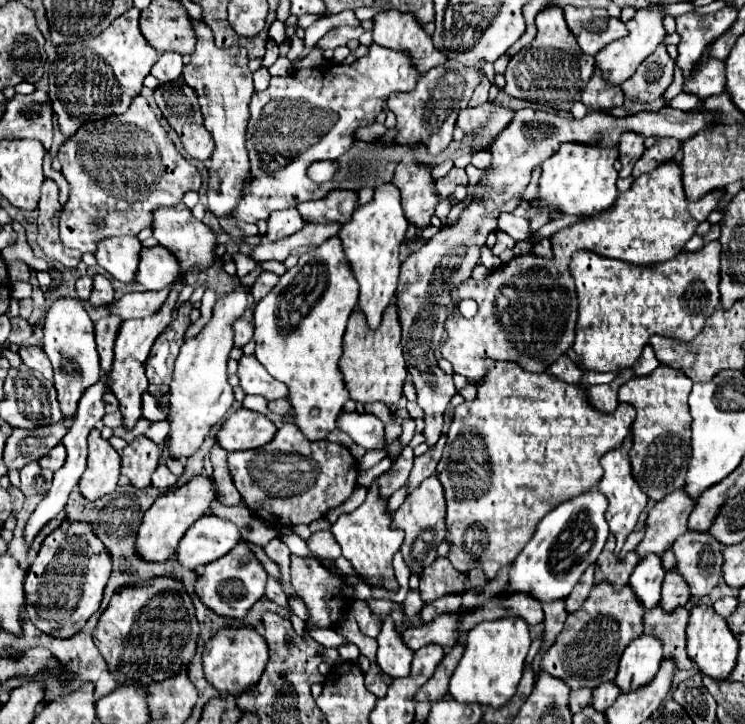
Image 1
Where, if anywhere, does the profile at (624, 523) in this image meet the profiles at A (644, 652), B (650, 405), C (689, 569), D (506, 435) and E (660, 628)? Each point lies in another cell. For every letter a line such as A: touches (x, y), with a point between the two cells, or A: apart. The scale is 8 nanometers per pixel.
A: apart
B: touches (634, 478)
C: apart
D: touches (602, 467)
E: apart

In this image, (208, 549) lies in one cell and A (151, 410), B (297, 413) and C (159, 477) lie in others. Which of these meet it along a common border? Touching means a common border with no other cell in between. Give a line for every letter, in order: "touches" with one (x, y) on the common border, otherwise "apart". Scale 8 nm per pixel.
A: apart
B: apart
C: apart

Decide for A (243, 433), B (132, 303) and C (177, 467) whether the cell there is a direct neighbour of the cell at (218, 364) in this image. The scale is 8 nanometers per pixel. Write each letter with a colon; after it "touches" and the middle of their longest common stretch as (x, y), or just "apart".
A: touches (225, 417)
B: apart
C: touches (168, 452)

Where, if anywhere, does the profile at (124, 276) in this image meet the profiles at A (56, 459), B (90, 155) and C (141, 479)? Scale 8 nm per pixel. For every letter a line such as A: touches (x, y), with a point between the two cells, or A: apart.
A: apart
B: touches (113, 236)
C: apart

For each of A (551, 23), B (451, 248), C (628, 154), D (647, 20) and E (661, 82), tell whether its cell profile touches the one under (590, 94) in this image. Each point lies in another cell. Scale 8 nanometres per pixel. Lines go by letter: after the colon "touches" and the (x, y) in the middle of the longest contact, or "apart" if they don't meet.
A: touches (587, 84)
B: touches (599, 111)
C: apart
D: touches (604, 79)
E: touches (622, 92)

